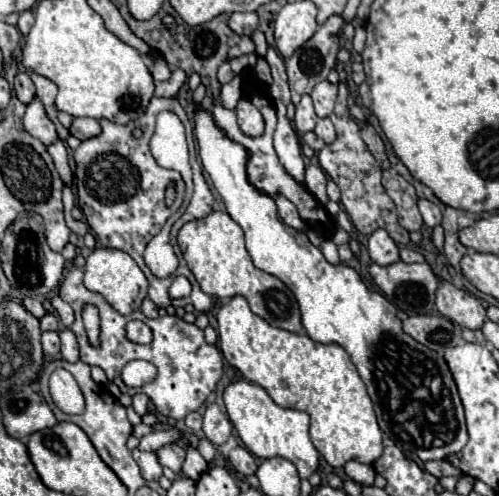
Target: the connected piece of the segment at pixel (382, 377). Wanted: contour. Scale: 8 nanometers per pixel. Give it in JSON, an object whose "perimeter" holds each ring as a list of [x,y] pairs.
{"perimeter":[[[200,106],[194,110],[194,136],[198,142],[204,170],[210,174],[216,190],[220,192],[228,214],[232,216],[234,222],[242,226],[246,234],[246,248],[252,256],[254,266],[280,278],[294,292],[300,304],[302,324],[312,340],[322,344],[336,342],[348,352],[362,382],[366,384],[368,396],[374,402],[374,412],[378,416],[378,424],[382,432],[386,432],[396,442],[396,446],[416,454],[422,462],[444,460],[448,454],[460,452],[468,442],[468,432],[466,432],[462,402],[460,402],[460,396],[446,360],[438,352],[430,350],[428,346],[422,346],[412,336],[408,336],[402,330],[402,320],[396,316],[396,306],[388,302],[380,292],[368,290],[354,268],[346,264],[336,264],[336,266],[330,264],[320,252],[320,248],[316,248],[308,240],[306,232],[296,232],[294,228],[286,226],[282,218],[278,218],[278,210],[272,196],[260,192],[248,180],[248,172],[246,172],[248,150],[242,144],[230,140],[224,134],[224,130],[216,126],[210,110],[204,110]]]}

